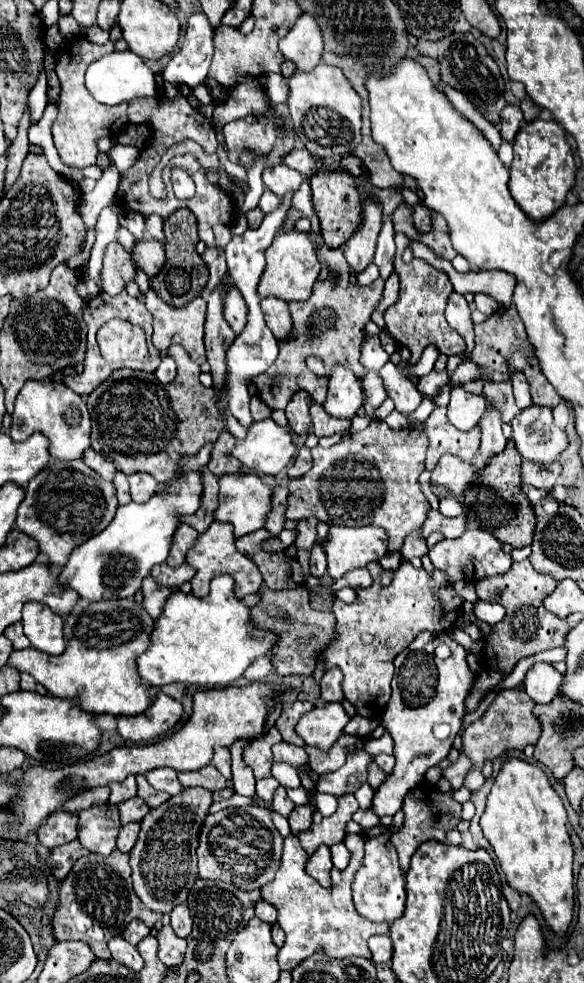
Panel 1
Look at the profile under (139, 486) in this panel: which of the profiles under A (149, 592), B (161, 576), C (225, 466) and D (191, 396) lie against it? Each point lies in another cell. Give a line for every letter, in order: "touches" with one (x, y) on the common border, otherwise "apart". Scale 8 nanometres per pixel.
A: apart
B: apart
C: apart
D: touches (148, 473)

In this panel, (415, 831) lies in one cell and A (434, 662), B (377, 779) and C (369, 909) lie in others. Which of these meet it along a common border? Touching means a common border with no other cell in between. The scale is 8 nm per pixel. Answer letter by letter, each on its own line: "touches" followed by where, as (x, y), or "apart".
A: touches (410, 790)
B: apart
C: touches (397, 854)

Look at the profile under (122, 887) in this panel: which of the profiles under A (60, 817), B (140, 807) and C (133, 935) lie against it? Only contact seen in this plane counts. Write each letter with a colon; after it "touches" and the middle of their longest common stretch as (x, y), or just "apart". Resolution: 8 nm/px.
A: apart
B: apart
C: touches (134, 920)

